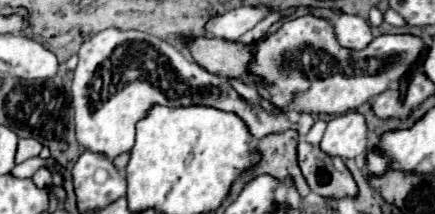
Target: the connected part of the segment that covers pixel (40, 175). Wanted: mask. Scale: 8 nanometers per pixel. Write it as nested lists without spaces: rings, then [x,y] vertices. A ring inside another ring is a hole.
[[[41,167],[33,176],[32,180],[39,188],[48,188],[53,185],[52,174],[47,168]]]

